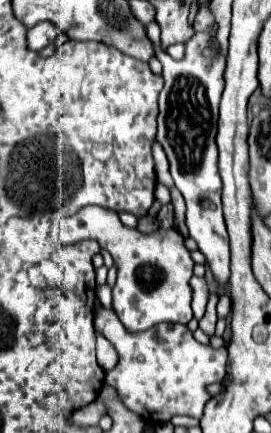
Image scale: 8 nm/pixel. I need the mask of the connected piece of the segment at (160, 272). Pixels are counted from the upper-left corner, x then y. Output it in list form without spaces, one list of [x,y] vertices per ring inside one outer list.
[[[90,205],[72,217],[60,219],[52,229],[52,237],[64,245],[72,245],[82,239],[96,239],[100,247],[110,251],[118,265],[118,281],[112,287],[112,305],[128,331],[146,331],[162,321],[186,325],[192,319],[190,279],[194,261],[190,251],[184,247],[182,235],[174,229],[158,229],[150,235],[142,235],[140,231],[122,225],[118,213]]]

